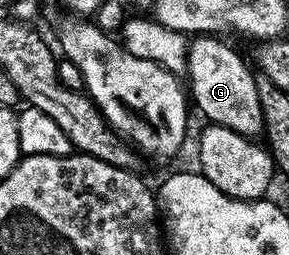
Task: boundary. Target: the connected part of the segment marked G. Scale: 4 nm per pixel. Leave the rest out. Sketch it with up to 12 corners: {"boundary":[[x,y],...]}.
{"boundary":[[213,35],[188,44],[192,106],[240,135],[264,132],[256,76]]}

